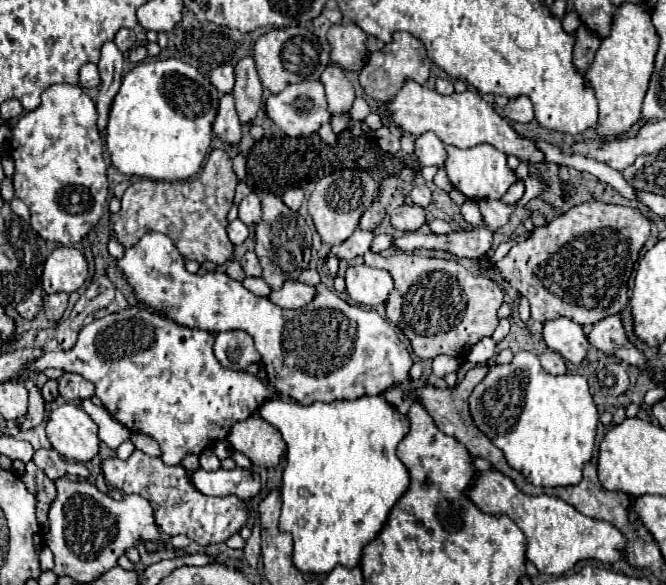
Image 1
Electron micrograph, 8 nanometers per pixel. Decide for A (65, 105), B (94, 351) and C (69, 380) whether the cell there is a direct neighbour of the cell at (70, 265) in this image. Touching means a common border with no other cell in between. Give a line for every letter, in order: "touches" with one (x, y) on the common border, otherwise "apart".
A: touches (69, 245)
B: apart
C: apart

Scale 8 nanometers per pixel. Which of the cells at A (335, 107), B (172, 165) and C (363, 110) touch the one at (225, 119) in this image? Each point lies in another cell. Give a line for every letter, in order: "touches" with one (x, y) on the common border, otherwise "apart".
A: apart
B: touches (215, 113)
C: apart

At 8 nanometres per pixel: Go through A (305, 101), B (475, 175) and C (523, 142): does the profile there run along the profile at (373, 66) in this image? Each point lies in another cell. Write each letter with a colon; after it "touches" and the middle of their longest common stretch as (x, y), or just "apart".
A: apart
B: apart
C: touches (402, 86)

